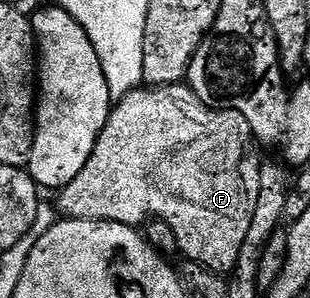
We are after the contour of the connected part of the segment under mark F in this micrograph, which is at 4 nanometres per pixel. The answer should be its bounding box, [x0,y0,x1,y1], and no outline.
[56,85,264,275]

